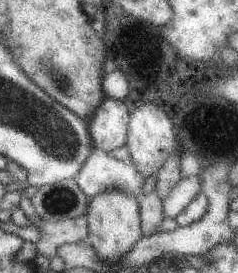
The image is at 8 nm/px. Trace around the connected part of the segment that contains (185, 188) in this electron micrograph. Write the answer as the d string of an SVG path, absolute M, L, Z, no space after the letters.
M180 176L178 183L161 200L164 218L174 219L198 194L201 193L201 180L199 176Z

